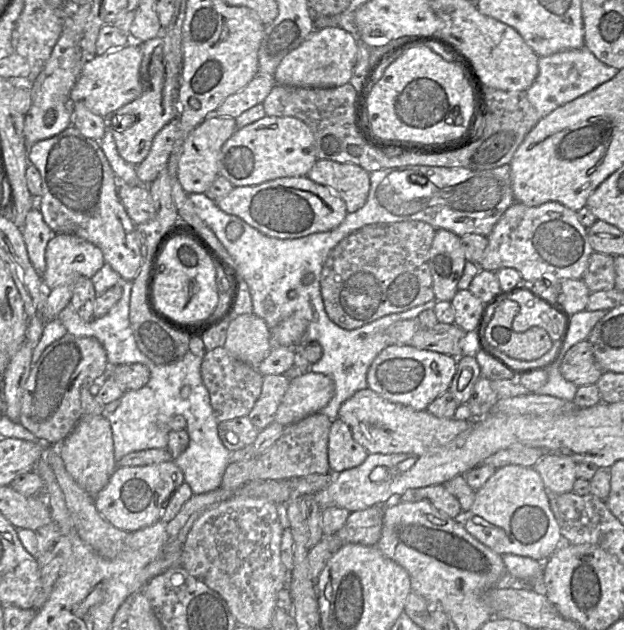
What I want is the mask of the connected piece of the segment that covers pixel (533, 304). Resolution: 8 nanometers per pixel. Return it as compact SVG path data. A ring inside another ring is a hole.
M517 291L508 296L520 306L519 313L513 320L513 330L524 332L533 326L545 329L553 342L561 335L564 317L548 303L535 298L527 291Z

